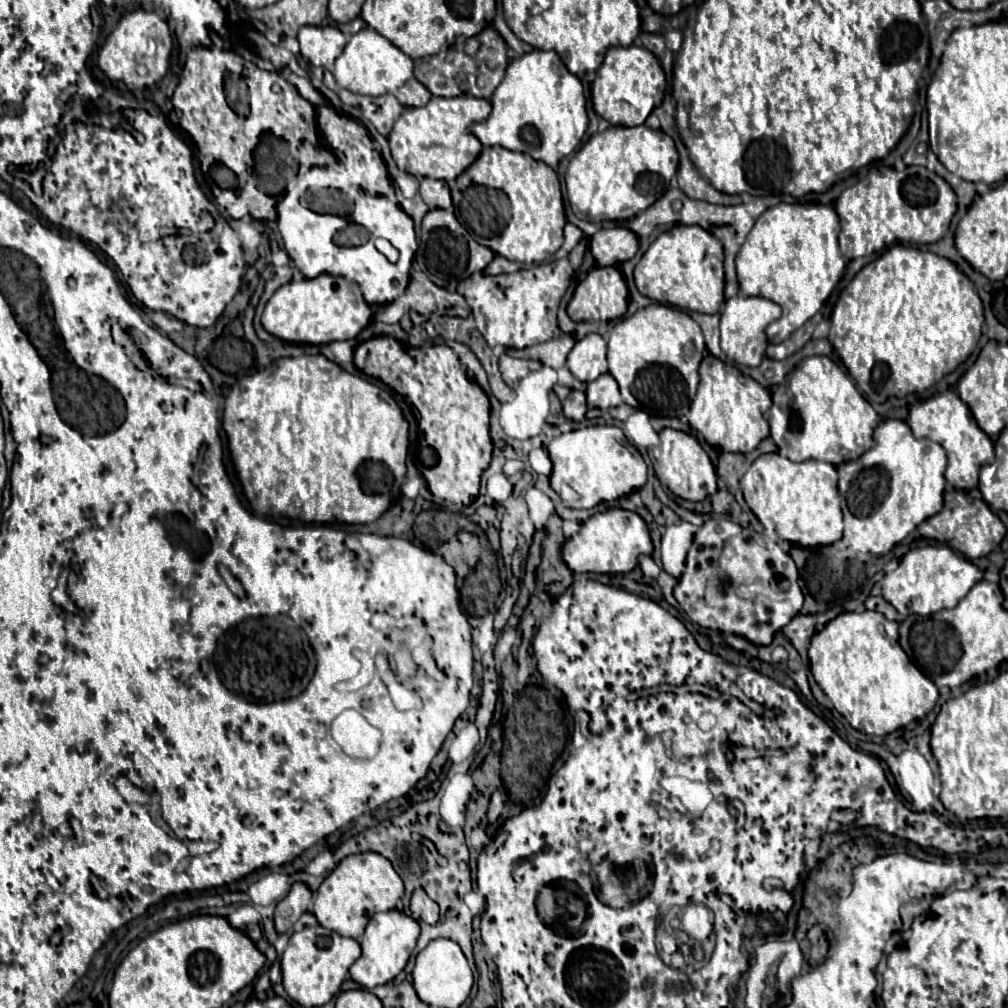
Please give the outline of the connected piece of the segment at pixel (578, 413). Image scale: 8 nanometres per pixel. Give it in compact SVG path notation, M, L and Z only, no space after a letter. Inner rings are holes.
M571 390L569 396L563 400L563 414L573 422L583 422L585 420L585 412L587 412L585 392Z

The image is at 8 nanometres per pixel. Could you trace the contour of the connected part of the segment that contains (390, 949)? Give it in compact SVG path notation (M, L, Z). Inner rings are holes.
M387 910L387 912L375 914L369 920L369 924L365 928L365 934L361 938L363 954L349 968L351 978L365 988L375 988L375 986L391 982L407 966L409 956L411 956L411 952L417 944L419 932L421 932L419 922L415 918L403 914L401 910Z

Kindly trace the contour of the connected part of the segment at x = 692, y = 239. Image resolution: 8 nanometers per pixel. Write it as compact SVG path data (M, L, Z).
M677 224L663 232L643 254L635 266L635 284L643 296L649 296L661 304L703 314L717 314L725 300L723 260L723 246L713 234L699 226Z

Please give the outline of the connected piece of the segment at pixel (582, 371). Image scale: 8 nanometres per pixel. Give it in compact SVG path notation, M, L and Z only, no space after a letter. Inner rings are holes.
M587 334L567 356L567 368L581 382L593 382L607 372L607 342L599 334Z

